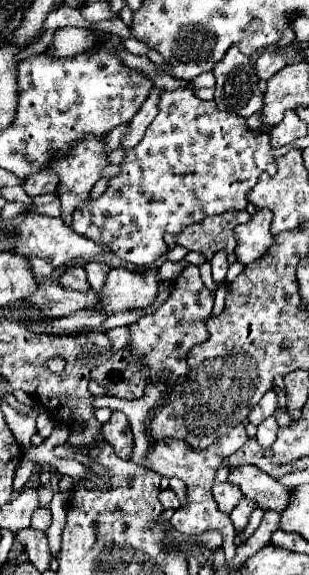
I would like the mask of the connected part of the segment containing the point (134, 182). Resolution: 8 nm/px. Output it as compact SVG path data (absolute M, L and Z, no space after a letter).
M193 90L161 92L159 112L149 124L143 140L125 152L121 172L109 180L107 190L97 200L81 206L73 214L73 232L105 244L125 264L151 266L167 252L163 234L179 234L187 224L195 224L207 216L215 216L227 210L245 210L247 192L257 184L263 172L275 174L275 158L271 156L269 134L255 136L247 126L245 118L231 112L223 112L213 100L201 100Z

